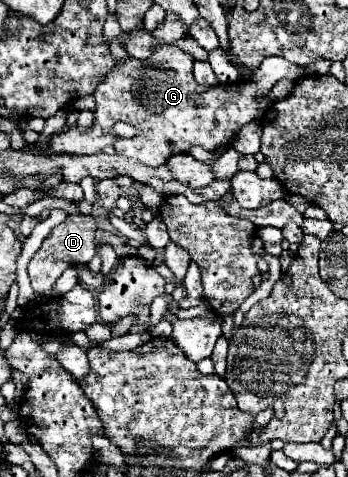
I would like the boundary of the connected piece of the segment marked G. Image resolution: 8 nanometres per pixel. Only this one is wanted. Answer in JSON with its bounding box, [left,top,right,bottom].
[48,44,332,168]

